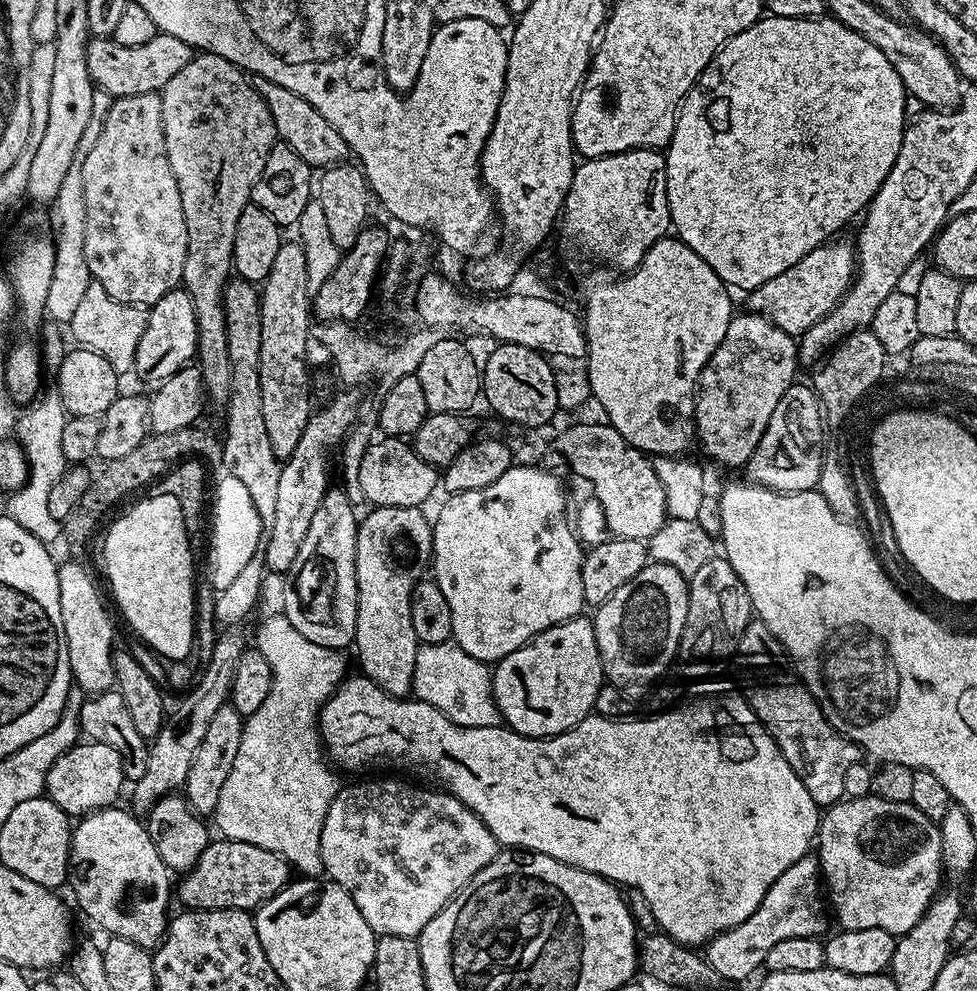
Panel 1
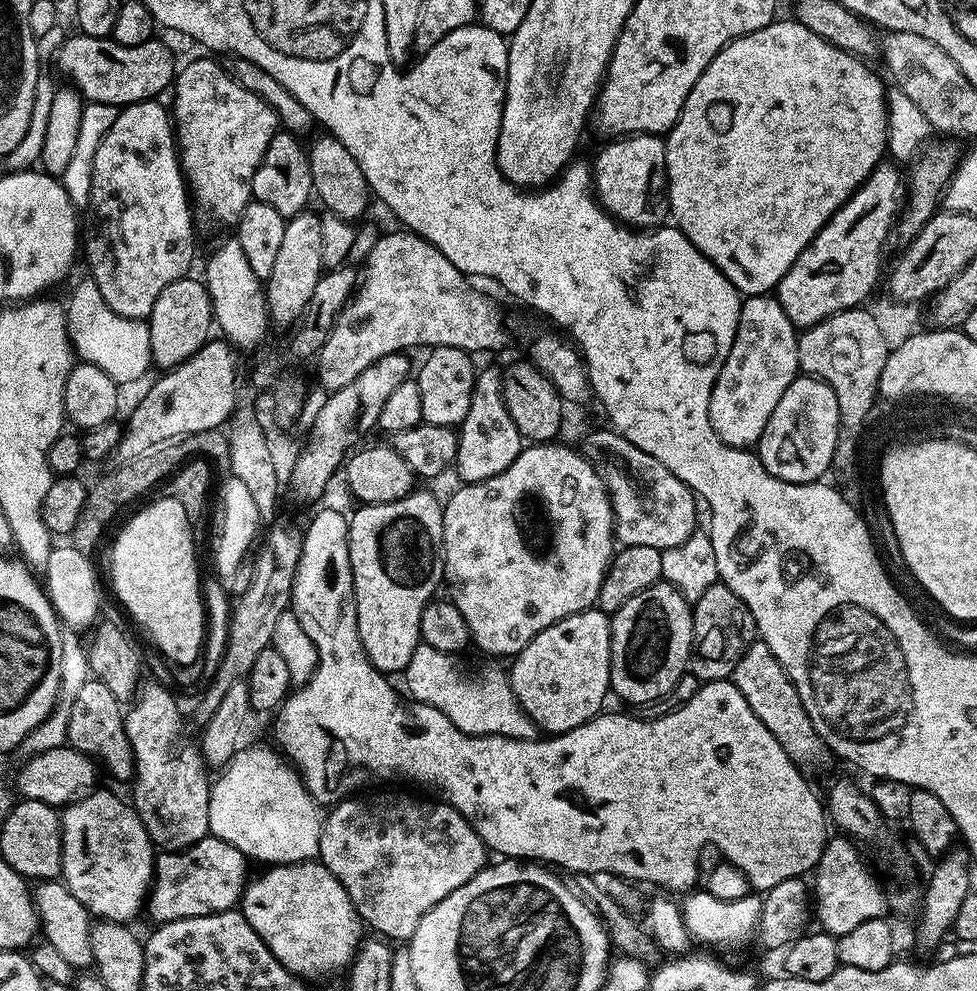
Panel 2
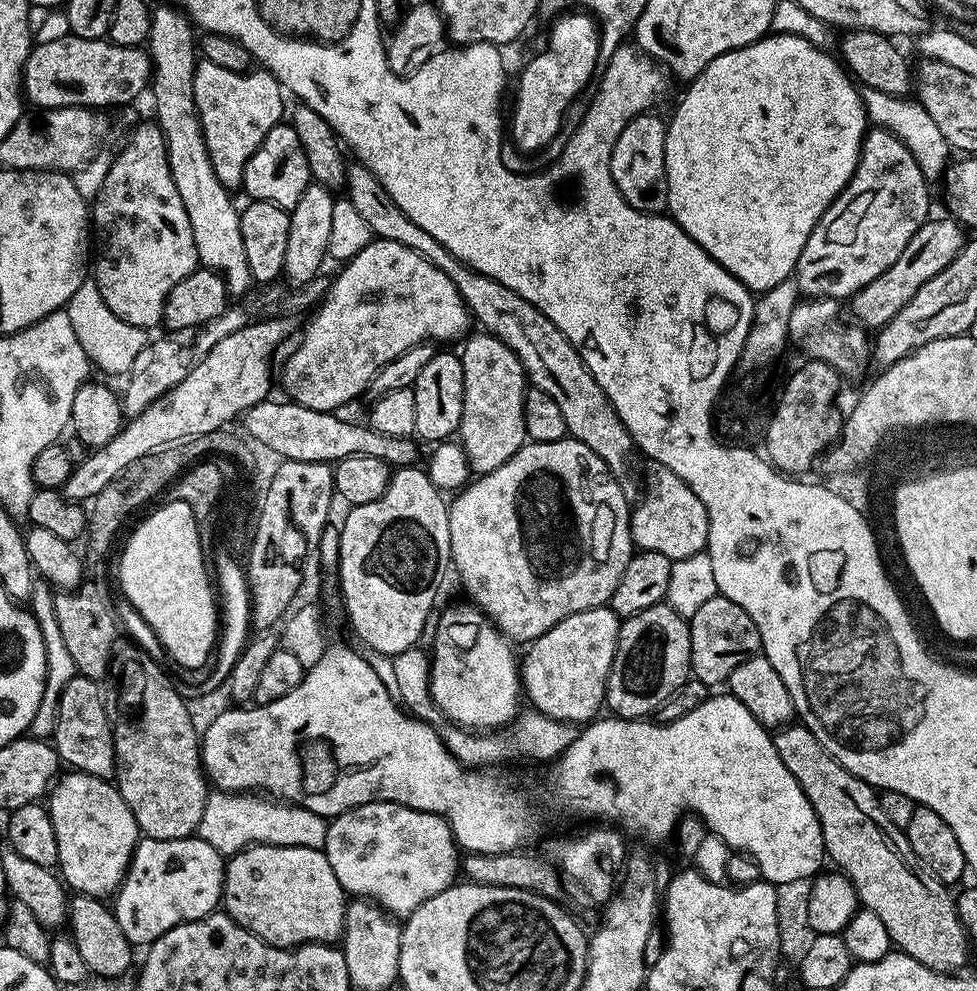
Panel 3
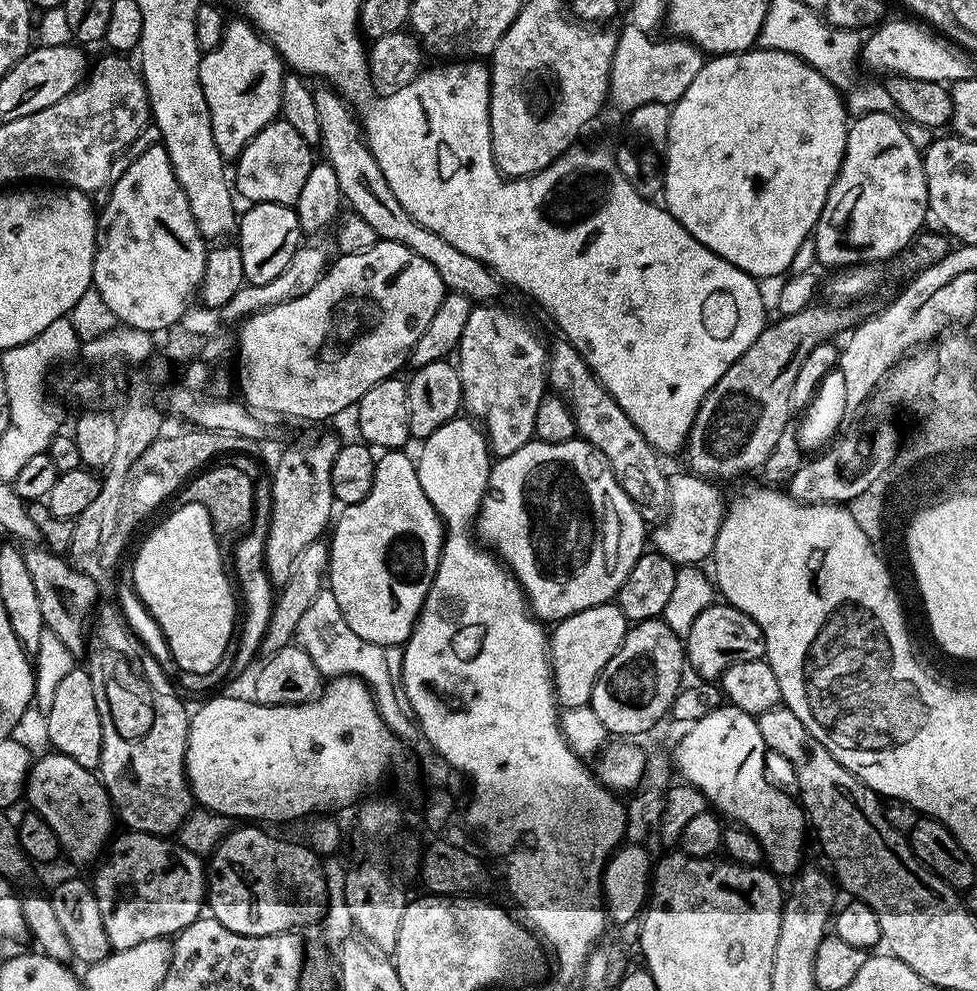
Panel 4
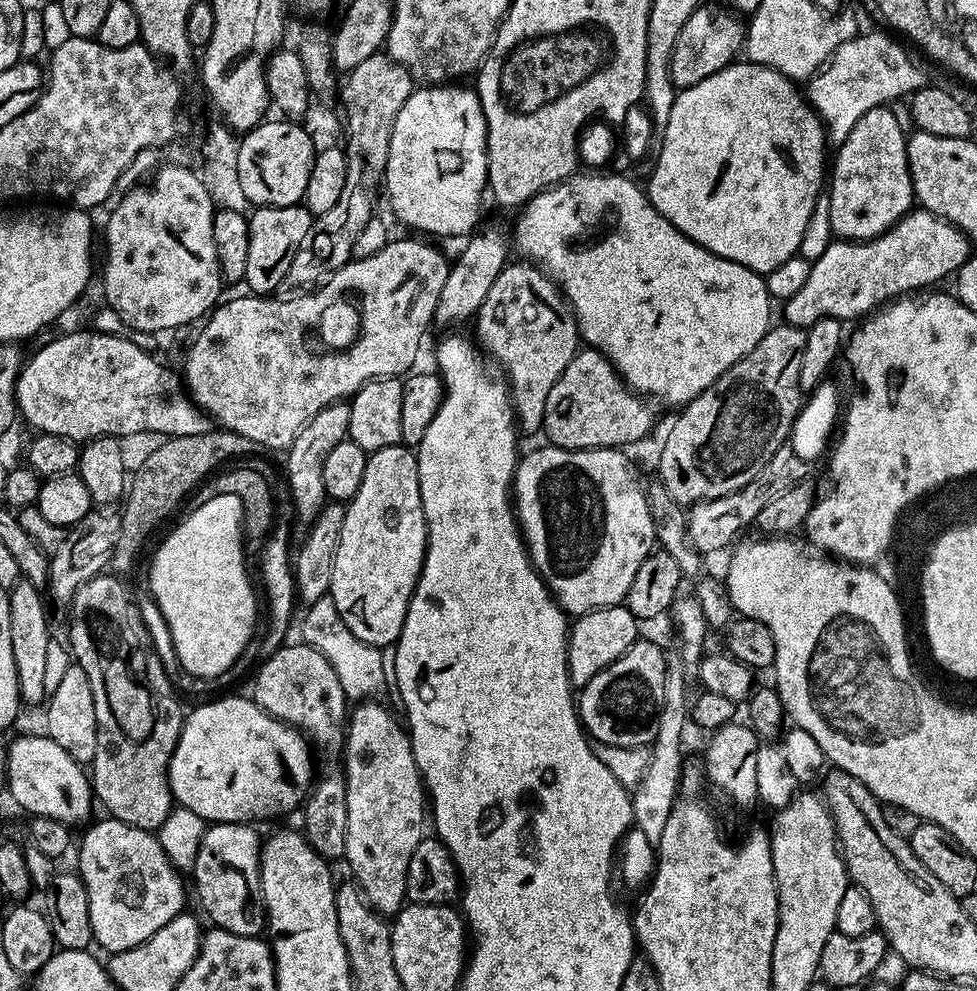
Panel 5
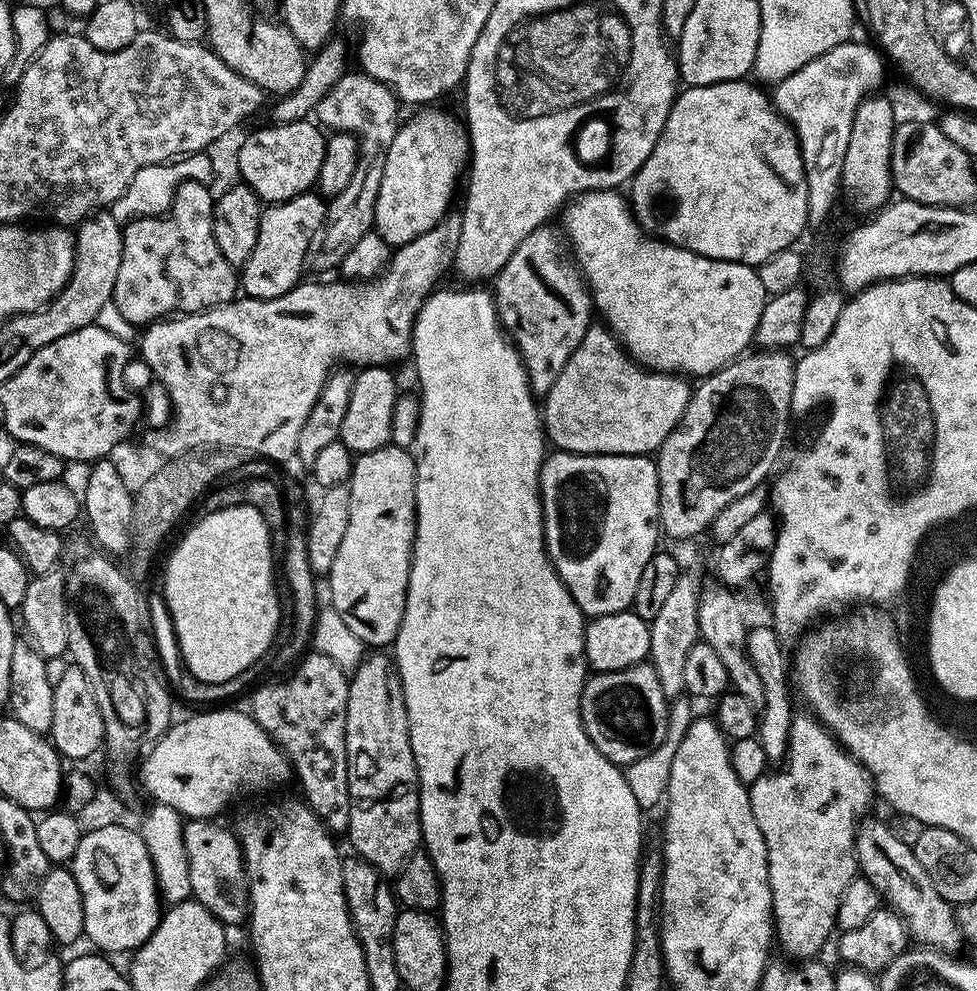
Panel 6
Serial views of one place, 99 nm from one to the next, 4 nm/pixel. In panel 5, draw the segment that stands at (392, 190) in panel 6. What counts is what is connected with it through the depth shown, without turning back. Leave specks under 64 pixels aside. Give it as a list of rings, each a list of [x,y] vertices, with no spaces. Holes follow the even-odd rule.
[[[449,82],[439,86],[420,86],[406,98],[402,110],[398,110],[398,118],[394,118],[394,126],[390,134],[390,152],[386,162],[386,170],[382,177],[383,187],[388,187],[388,196],[392,199],[392,212],[408,228],[417,228],[420,232],[429,232],[432,236],[461,236],[467,237],[477,231],[476,223],[480,220],[480,203],[486,200],[486,185],[488,182],[488,127],[482,114],[480,99],[471,87],[456,88],[455,83]]]

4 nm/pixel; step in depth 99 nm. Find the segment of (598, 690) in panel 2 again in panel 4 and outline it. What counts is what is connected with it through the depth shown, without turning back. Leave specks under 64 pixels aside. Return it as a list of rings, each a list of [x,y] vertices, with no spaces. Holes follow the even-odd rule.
[[[609,602],[594,606],[590,610],[582,610],[570,618],[559,621],[553,627],[556,629],[551,629],[550,659],[552,662],[552,685],[556,687],[557,701],[564,708],[582,707],[591,701],[596,679],[602,674],[606,662],[610,662],[610,658],[614,658],[614,654],[618,654],[618,650],[626,638],[629,627],[630,621],[622,614],[619,603]]]

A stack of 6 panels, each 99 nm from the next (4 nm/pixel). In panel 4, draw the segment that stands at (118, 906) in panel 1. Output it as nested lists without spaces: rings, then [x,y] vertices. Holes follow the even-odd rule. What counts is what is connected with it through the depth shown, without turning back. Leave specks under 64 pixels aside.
[[[52,750],[49,753],[41,760],[39,757],[28,771],[26,800],[32,803],[29,805],[43,820],[50,822],[50,830],[54,830],[63,855],[80,864],[88,864],[105,851],[113,835],[112,799],[93,769],[78,766],[74,758],[66,758],[58,751]]]

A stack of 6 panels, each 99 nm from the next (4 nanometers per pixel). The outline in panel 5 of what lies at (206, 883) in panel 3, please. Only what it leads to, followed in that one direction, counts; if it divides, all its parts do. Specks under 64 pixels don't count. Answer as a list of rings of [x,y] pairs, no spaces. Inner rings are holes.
[[[103,818],[84,836],[80,844],[80,868],[78,875],[84,881],[88,905],[90,906],[90,926],[93,941],[111,954],[130,950],[146,942],[170,922],[170,918],[181,915],[184,908],[184,880],[172,865],[166,850],[162,850],[159,839],[146,830],[138,830],[121,820]]]

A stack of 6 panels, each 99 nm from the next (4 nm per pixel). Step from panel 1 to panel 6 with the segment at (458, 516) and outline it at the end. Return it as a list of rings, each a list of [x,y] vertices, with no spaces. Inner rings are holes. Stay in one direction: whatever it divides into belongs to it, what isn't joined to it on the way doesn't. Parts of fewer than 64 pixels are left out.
[[[553,451],[545,459],[540,471],[540,501],[544,507],[544,541],[548,547],[548,557],[552,559],[554,570],[562,578],[566,590],[578,602],[578,606],[584,611],[585,617],[605,616],[606,614],[618,614],[627,612],[632,608],[634,594],[638,590],[638,578],[642,578],[642,570],[646,570],[646,562],[650,562],[658,551],[656,543],[662,540],[660,529],[660,483],[658,482],[658,470],[655,459],[651,455],[646,456],[583,456],[580,452]]]

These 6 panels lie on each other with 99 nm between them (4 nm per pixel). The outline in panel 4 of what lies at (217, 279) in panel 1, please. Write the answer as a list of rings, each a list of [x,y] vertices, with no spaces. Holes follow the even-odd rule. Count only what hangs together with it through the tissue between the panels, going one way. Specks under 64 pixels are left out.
[[[229,19],[224,25],[224,37],[214,50],[200,57],[200,81],[202,94],[206,94],[206,106],[210,110],[210,126],[214,130],[214,142],[225,161],[232,162],[240,157],[242,150],[260,131],[280,116],[282,102],[282,82],[286,75],[286,65],[280,59],[275,46],[260,35],[247,20]]]

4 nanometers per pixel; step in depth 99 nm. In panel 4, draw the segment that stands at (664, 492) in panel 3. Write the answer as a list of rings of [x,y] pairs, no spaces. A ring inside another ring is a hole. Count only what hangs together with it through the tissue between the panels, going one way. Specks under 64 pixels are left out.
[[[684,470],[681,476],[672,476],[669,479],[669,512],[665,519],[655,525],[650,532],[650,544],[655,551],[661,552],[666,558],[670,558],[677,566],[695,565],[700,566],[703,560],[713,555],[716,550],[716,539],[718,530],[724,521],[726,511],[726,500],[719,492],[717,485],[713,481],[705,480],[702,476],[694,476],[691,471]]]

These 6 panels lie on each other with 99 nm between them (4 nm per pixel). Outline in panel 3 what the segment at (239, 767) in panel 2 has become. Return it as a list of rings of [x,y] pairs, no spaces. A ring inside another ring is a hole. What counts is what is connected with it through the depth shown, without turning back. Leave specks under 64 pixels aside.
[[[219,790],[213,791],[208,797],[206,802],[206,810],[202,810],[202,822],[198,829],[198,835],[202,837],[206,842],[210,842],[210,846],[214,846],[214,850],[218,850],[220,855],[227,858],[233,856],[235,852],[240,852],[244,848],[250,848],[254,844],[277,844],[278,846],[310,846],[311,848],[323,849],[326,842],[326,834],[328,833],[329,821],[325,817],[314,814],[310,810],[305,808],[299,808],[297,804],[289,804],[287,802],[281,802],[276,798],[265,798],[260,794],[237,794],[234,792],[222,792]]]

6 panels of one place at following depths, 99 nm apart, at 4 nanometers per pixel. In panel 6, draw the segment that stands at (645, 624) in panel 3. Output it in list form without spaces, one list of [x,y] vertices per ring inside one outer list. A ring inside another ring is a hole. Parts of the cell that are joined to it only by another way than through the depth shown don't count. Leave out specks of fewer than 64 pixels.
[[[651,663],[635,664],[617,672],[598,672],[584,681],[580,717],[586,734],[611,764],[627,766],[649,755],[667,734],[670,700],[664,696]]]

